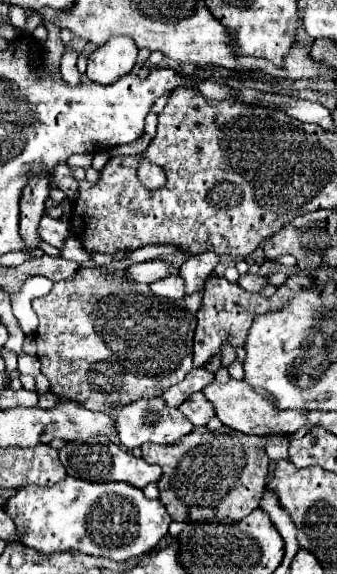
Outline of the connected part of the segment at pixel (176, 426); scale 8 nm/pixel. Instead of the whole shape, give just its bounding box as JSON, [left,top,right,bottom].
[114,398,194,450]

